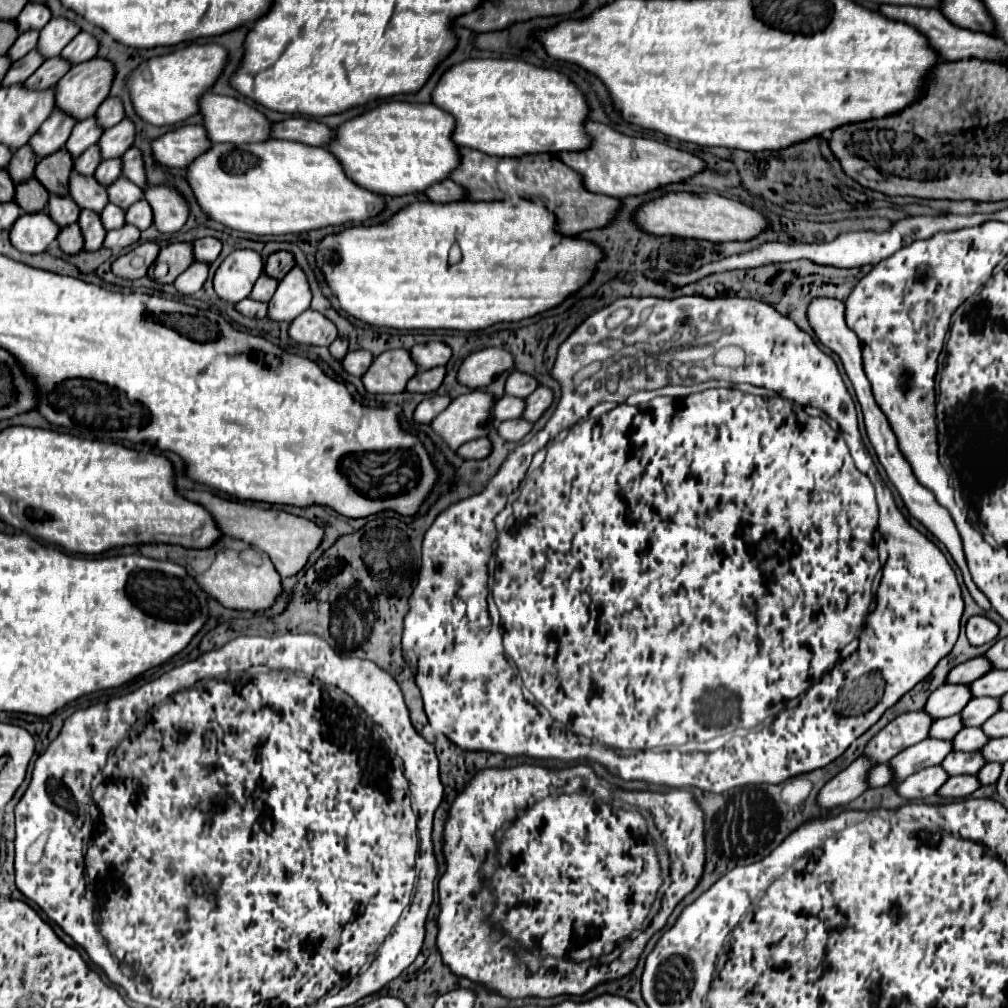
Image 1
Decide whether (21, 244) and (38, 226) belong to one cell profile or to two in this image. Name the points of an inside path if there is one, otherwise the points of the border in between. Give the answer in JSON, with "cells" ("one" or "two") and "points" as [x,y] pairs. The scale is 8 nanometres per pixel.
{"cells":"one","points":[[36,242]]}

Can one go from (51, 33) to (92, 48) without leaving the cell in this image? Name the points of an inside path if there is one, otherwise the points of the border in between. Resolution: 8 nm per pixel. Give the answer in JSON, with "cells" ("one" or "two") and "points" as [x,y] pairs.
{"cells":"two","points":[[61,55],[62,50],[81,31]]}

